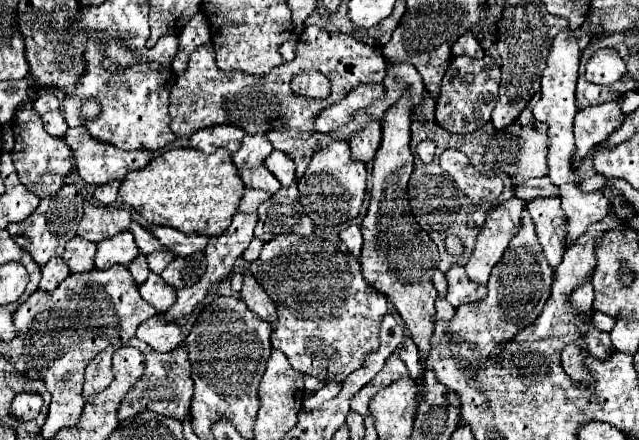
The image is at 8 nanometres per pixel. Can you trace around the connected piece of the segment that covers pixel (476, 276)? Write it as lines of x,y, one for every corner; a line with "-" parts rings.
512,197
504,205
498,205
488,211
488,219
478,235
476,249
466,265
466,273
474,283
488,283
490,269
500,261
510,239
518,233
520,213
524,205
524,199

